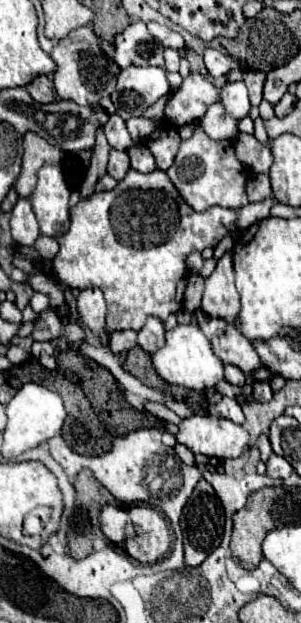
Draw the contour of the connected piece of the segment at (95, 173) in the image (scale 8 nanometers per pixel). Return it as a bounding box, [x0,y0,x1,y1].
[81,130,111,198]

